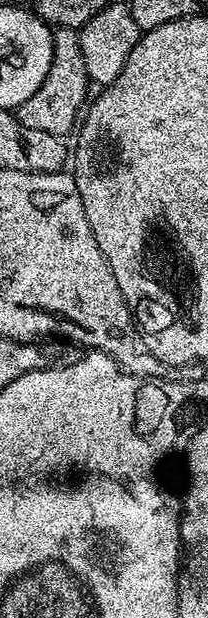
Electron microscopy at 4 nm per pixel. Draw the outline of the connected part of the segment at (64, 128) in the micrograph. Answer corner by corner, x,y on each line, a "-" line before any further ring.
64,28
54,29
53,67
49,70
47,80
43,82
39,92
35,92
35,96
31,96
31,100
27,100
22,106
16,107
17,120
27,128
39,128
39,132
69,136
73,125
75,130
82,117
83,107
90,97
89,89
91,89
91,83
81,51
80,33

